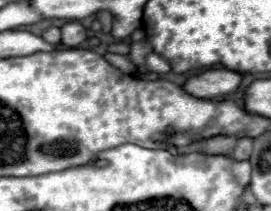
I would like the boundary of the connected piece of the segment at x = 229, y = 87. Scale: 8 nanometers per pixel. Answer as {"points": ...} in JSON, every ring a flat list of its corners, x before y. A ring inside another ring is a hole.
{"points":[[206,69,198,75,192,75,182,85,192,97,202,99,220,99,228,93,234,93,240,83,240,75,230,69]]}

